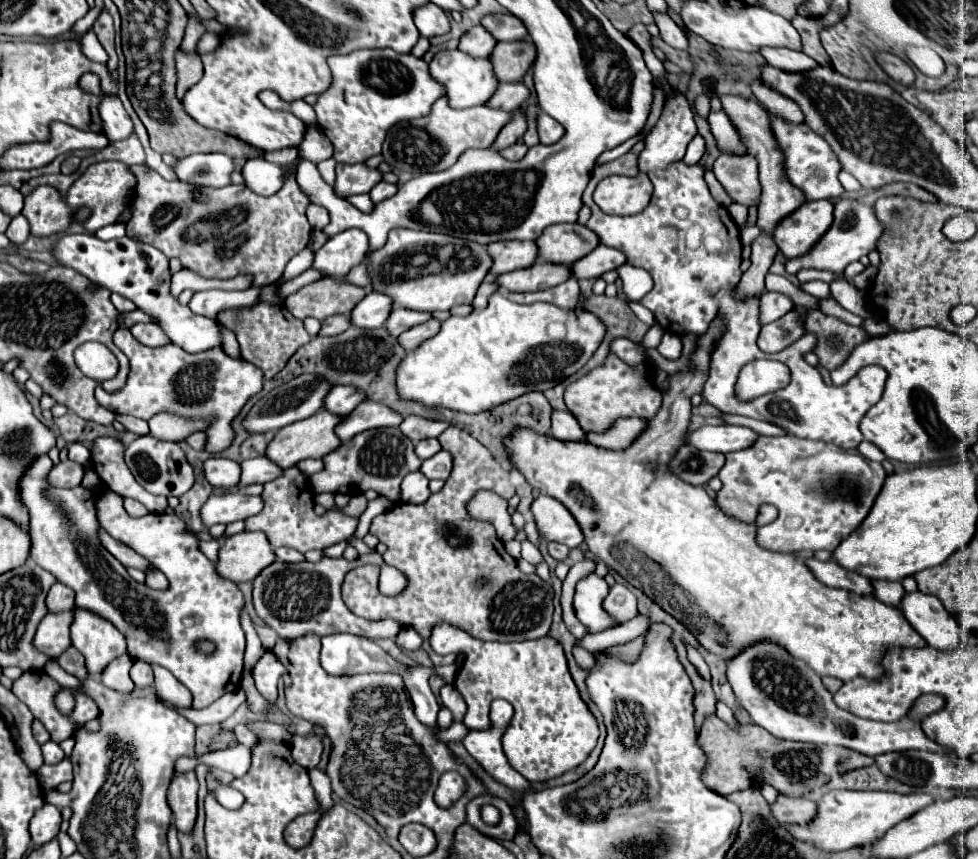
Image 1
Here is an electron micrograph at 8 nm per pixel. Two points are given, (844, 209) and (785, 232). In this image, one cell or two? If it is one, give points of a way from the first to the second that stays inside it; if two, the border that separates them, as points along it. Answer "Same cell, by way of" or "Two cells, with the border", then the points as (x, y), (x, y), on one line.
Two cells, with the border (787, 258), (803, 257), (818, 241), (822, 240), (822, 237), (830, 230), (834, 222), (834, 205)

